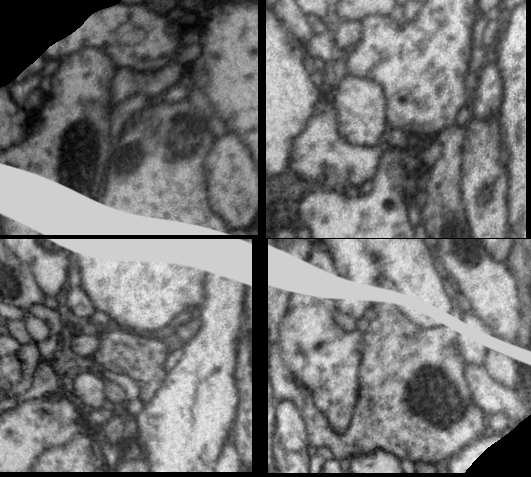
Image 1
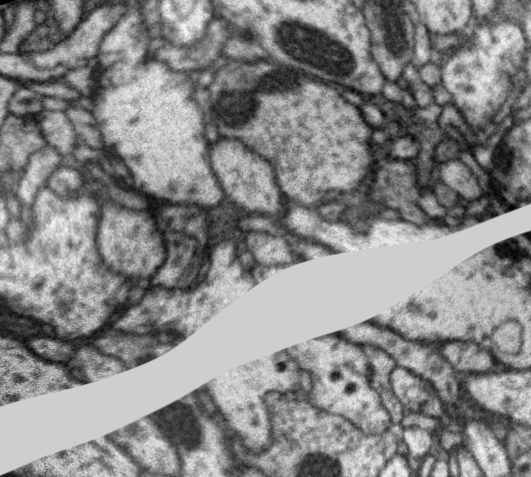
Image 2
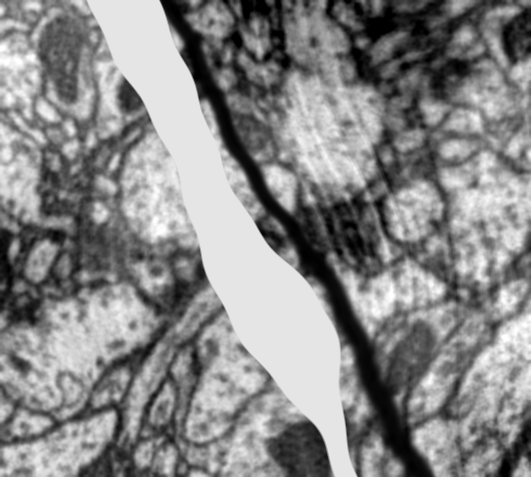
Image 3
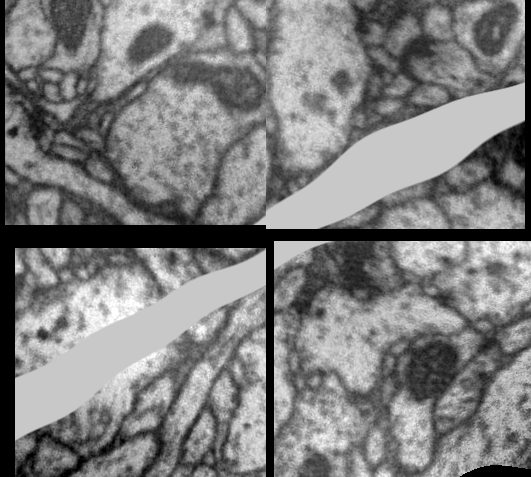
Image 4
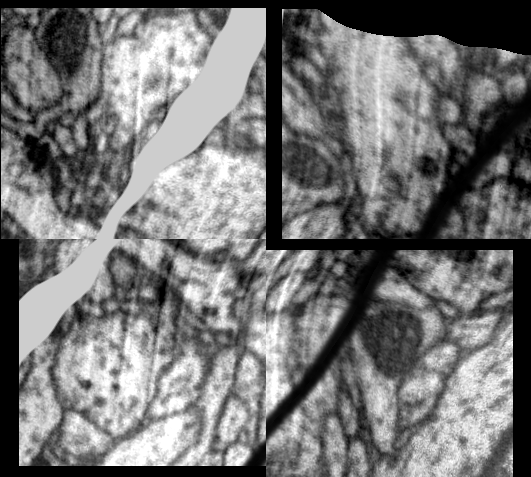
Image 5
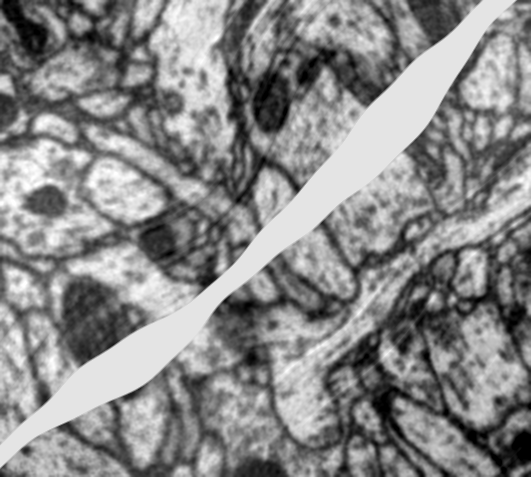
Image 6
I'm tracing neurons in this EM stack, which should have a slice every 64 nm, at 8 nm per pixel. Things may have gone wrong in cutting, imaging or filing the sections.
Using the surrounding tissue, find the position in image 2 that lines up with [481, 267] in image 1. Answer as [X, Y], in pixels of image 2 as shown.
[195, 460]

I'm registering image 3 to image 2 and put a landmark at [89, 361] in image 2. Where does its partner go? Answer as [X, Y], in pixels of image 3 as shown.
[473, 325]

